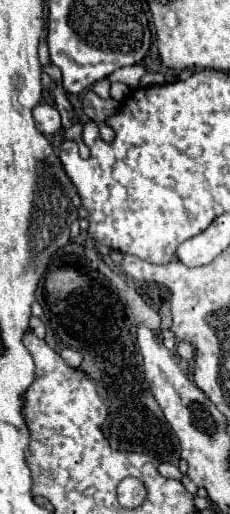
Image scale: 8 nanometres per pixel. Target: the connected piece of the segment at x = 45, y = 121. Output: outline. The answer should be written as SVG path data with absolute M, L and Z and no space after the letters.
M47 103L37 105L37 107L33 109L33 119L35 119L35 123L37 123L37 129L39 129L45 137L53 135L53 133L61 127L61 117L59 117L57 109L55 109L53 105L47 105Z

